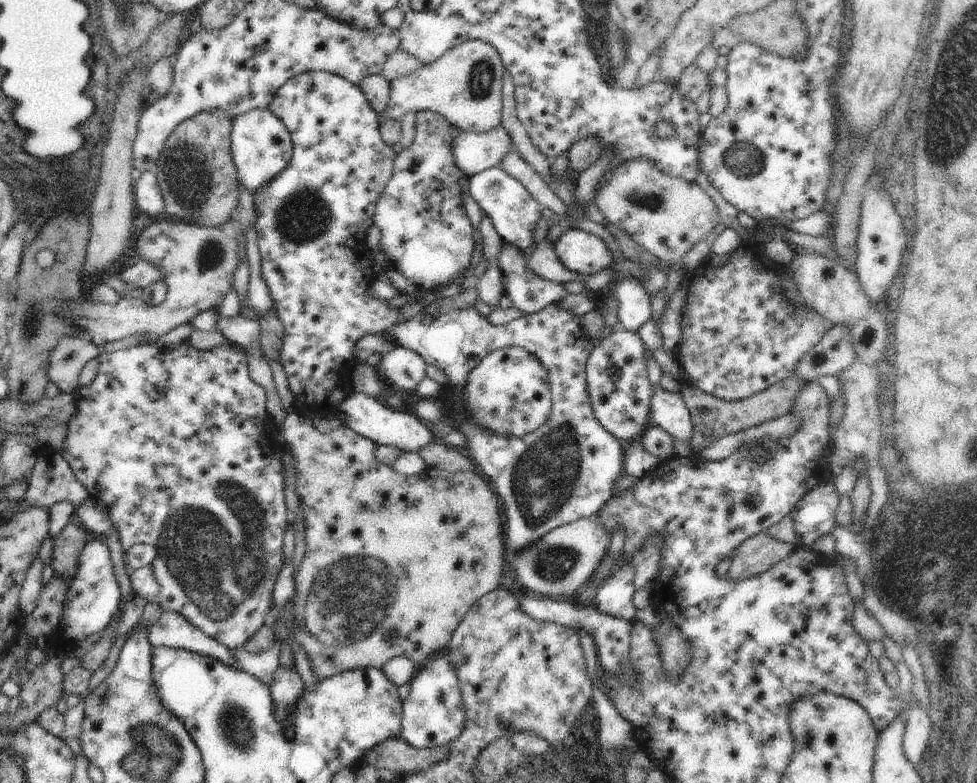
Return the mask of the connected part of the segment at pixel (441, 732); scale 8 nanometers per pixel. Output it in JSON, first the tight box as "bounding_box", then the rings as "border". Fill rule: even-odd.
{"bounding_box":[398,651,465,749],"border":[[[445,651],[418,668],[412,680],[412,689],[403,700],[402,732],[398,736],[411,747],[433,749],[446,746],[464,729],[465,708],[455,668]]]}

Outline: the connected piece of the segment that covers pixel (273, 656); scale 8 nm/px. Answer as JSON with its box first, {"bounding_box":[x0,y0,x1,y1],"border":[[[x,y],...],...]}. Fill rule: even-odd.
{"bounding_box":[233,642,280,687],"border":[[[280,642],[274,644],[266,651],[252,654],[243,647],[233,649],[233,655],[238,662],[238,668],[257,678],[263,685],[269,687],[279,667]]]}

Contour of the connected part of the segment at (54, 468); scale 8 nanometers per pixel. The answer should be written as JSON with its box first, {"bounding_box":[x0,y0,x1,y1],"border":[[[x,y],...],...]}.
{"bounding_box":[14,450,89,514],"border":[[[54,450],[52,458],[38,458],[31,479],[29,490],[23,499],[14,506],[14,514],[30,508],[54,506],[58,502],[70,502],[75,509],[89,497],[84,484],[74,476],[70,464]]]}

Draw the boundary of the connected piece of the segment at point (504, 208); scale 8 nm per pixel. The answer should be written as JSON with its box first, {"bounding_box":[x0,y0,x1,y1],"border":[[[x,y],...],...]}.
{"bounding_box":[469,166,543,249],"border":[[[494,166],[469,179],[472,197],[492,220],[496,232],[506,243],[515,244],[520,249],[534,246],[536,224],[541,218],[543,207],[530,194],[530,191],[513,176]]]}

